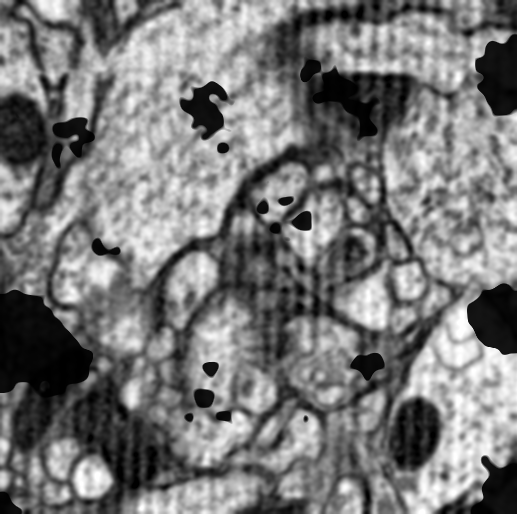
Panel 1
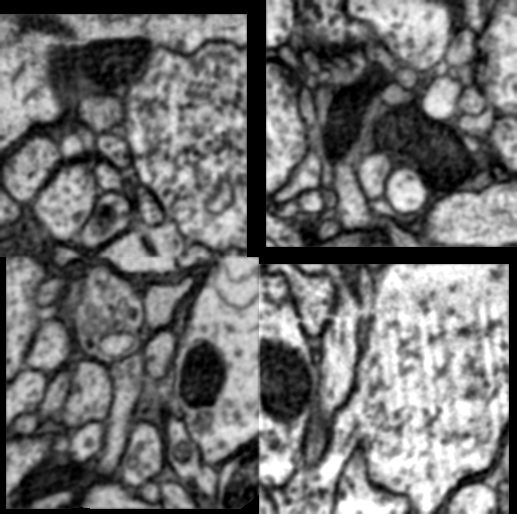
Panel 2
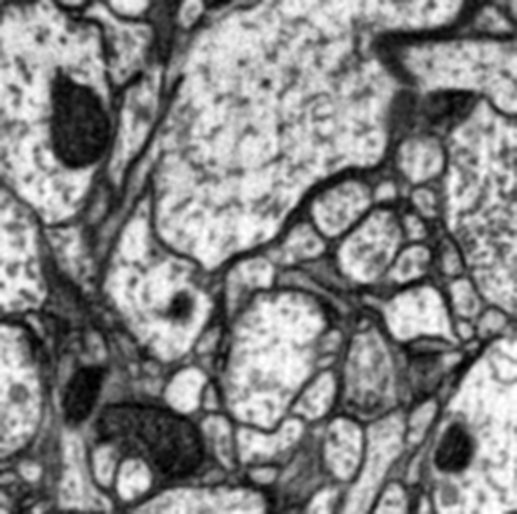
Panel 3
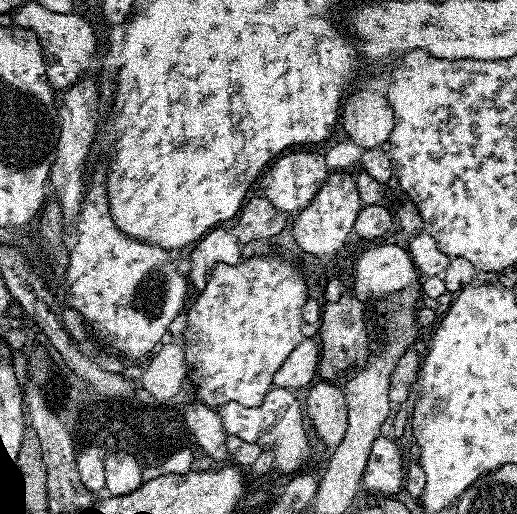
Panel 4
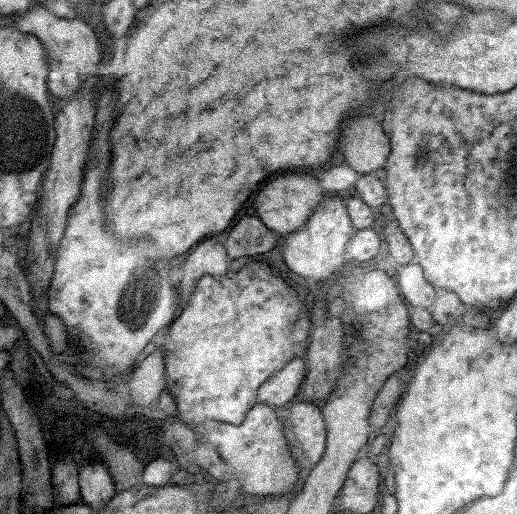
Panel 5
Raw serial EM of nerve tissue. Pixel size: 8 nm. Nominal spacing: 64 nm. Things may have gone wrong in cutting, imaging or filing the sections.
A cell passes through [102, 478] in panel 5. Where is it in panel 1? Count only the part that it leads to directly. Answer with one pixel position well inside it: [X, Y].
[92, 479]

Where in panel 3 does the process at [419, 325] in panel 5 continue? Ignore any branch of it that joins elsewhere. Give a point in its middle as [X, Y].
[465, 331]

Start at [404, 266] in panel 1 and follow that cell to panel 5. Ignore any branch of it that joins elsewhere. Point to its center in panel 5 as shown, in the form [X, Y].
[412, 282]

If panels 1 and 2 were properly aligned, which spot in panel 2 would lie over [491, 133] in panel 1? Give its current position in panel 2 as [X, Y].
[232, 88]

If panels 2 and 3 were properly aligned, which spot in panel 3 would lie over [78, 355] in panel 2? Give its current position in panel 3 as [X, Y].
[336, 411]

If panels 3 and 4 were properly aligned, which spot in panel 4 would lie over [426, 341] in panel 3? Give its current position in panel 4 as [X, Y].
[394, 299]

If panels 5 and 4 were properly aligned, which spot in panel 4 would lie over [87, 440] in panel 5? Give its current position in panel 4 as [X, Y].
[111, 432]

